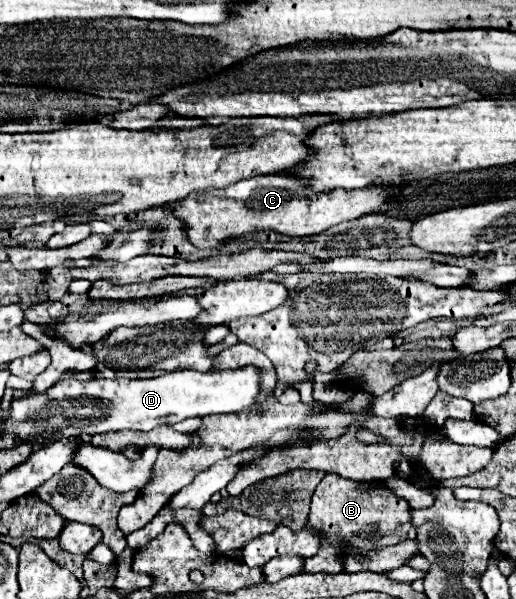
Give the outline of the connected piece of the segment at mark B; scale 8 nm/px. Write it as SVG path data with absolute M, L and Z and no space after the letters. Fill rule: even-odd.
M326 474L316 486L306 526L320 532L324 538L320 552L310 558L310 572L328 574L338 574L342 570L340 554L344 544L370 552L398 544L406 538L416 538L416 528L412 528L412 508L408 500L398 498L384 482L354 482L336 474Z

